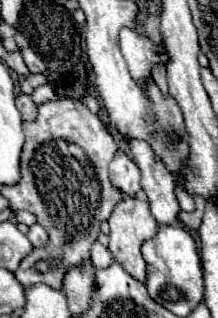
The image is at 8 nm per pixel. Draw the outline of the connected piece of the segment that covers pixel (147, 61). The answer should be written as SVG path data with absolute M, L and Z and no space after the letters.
M124 27L120 31L120 47L128 63L130 75L136 79L136 83L140 83L140 87L148 87L150 83L148 79L152 79L156 65L168 63L168 53L164 49L164 43L162 43L162 53L158 53L148 33L138 33L134 29Z

